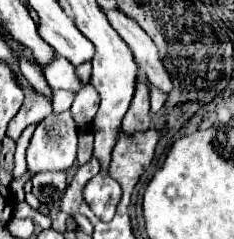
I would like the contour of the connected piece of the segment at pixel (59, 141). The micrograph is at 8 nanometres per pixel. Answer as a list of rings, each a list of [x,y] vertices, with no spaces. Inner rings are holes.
[[[67,113],[47,115],[35,129],[27,147],[27,167],[33,173],[65,171],[77,157],[77,123]]]

